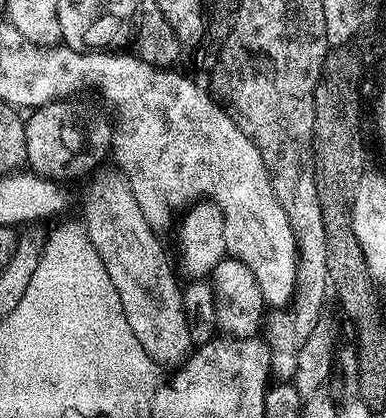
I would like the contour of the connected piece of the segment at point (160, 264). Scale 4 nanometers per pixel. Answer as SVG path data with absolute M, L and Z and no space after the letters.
M109 168L100 170L86 189L86 198L82 201L82 213L86 216L86 221L84 220L86 234L92 247L96 247L112 279L112 287L116 287L120 295L120 307L124 311L124 319L128 319L128 327L132 327L132 335L140 339L140 347L144 347L144 351L154 360L155 365L177 367L192 352L190 328L182 306L183 286L178 285L177 279L174 278L176 269L172 264L171 254L170 257L166 254L166 249L158 238L161 236L148 227L148 219L144 219L144 214L136 203L136 195L132 195L132 187L128 187L125 175L117 168Z

